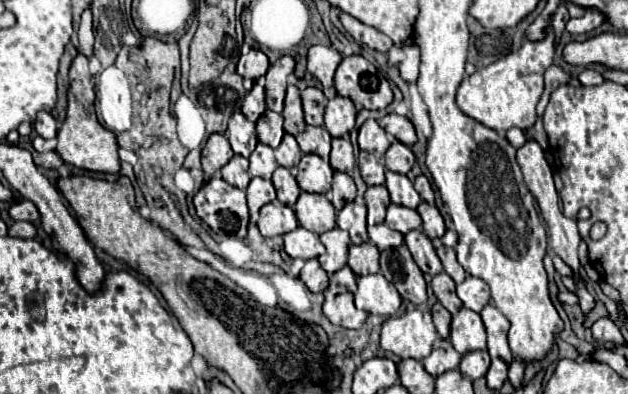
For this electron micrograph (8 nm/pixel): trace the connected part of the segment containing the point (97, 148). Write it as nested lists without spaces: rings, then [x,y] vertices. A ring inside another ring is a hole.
[[[77,53],[71,69],[69,69],[69,91],[67,91],[67,117],[57,131],[57,153],[65,163],[71,163],[85,171],[97,173],[117,173],[119,171],[119,155],[115,133],[105,131],[95,115],[95,91],[93,77],[89,73],[89,57],[85,53]]]

